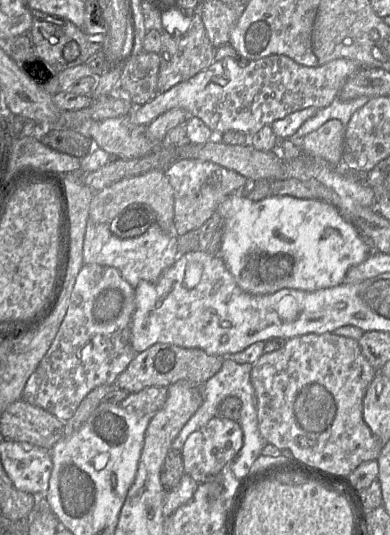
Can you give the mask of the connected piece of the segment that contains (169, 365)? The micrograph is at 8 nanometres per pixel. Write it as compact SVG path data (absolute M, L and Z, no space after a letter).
M156 343L134 357L128 367L118 376L116 386L129 393L135 393L147 387L168 387L180 381L202 385L219 371L222 360L222 357L208 354L199 348L184 348L174 344Z

